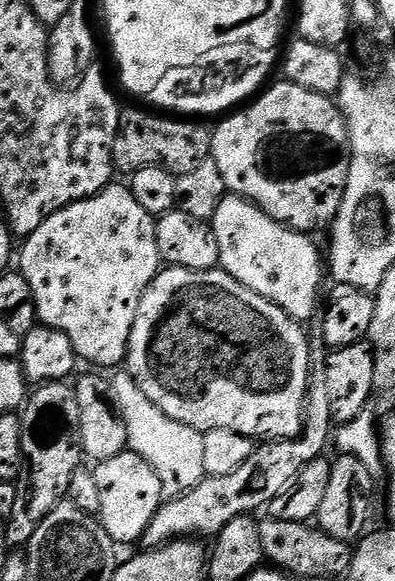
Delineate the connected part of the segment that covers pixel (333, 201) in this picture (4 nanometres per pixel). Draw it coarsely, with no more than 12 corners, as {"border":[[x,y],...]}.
{"border":[[279,80],[214,127],[232,195],[330,227],[349,132],[336,99]]}

